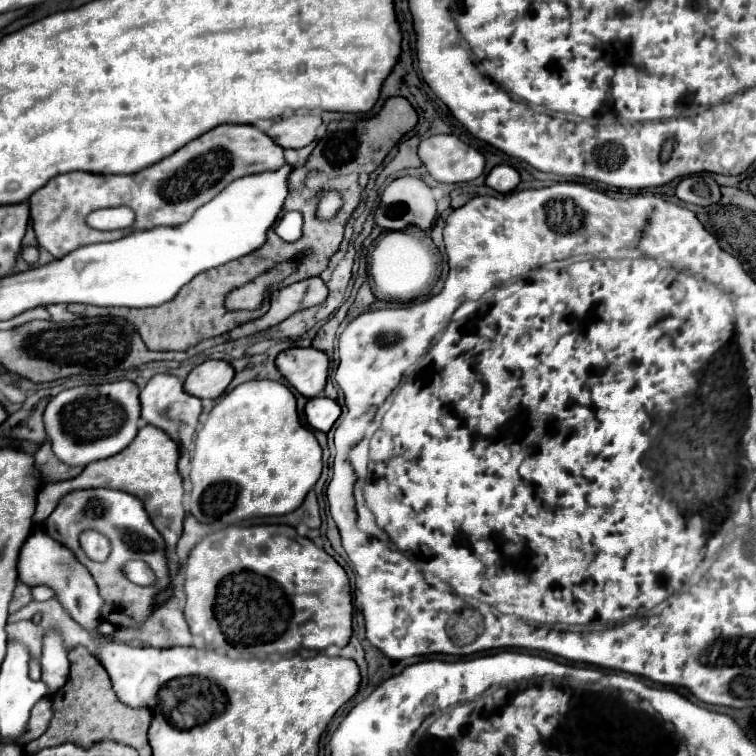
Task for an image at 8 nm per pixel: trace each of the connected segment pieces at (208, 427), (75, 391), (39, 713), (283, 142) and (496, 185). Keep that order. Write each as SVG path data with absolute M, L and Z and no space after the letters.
M251 380L221 396L197 434L191 458L193 492L189 512L203 524L225 526L255 516L281 516L297 510L321 476L321 446L311 430L301 426L295 396L275 380Z
M119 380L101 386L77 386L59 392L45 410L45 428L55 456L69 466L87 466L95 460L119 454L139 430L139 388Z
M41 698L31 710L27 729L19 739L20 743L26 744L41 736L44 733L44 729L48 728L52 716L53 704L51 704L51 698Z
M309 114L309 116L289 116L279 122L275 122L267 134L281 146L281 148L303 148L311 144L317 136L317 128L323 124L321 116Z
M495 166L489 176L487 176L487 186L491 186L493 190L501 192L501 194L507 194L511 190L515 190L515 186L519 184L519 172L511 166Z

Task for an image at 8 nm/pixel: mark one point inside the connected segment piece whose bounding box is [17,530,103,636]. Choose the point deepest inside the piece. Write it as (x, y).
(43, 561)

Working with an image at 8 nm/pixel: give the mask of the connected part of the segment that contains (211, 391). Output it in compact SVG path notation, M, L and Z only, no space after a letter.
M207 360L189 372L183 388L191 396L213 400L225 392L225 388L233 380L233 376L235 376L235 370L229 362Z

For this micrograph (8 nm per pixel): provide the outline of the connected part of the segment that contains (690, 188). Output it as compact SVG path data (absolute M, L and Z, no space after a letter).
M693 174L683 178L675 190L677 198L697 206L711 206L721 200L719 184L711 178L711 174Z

